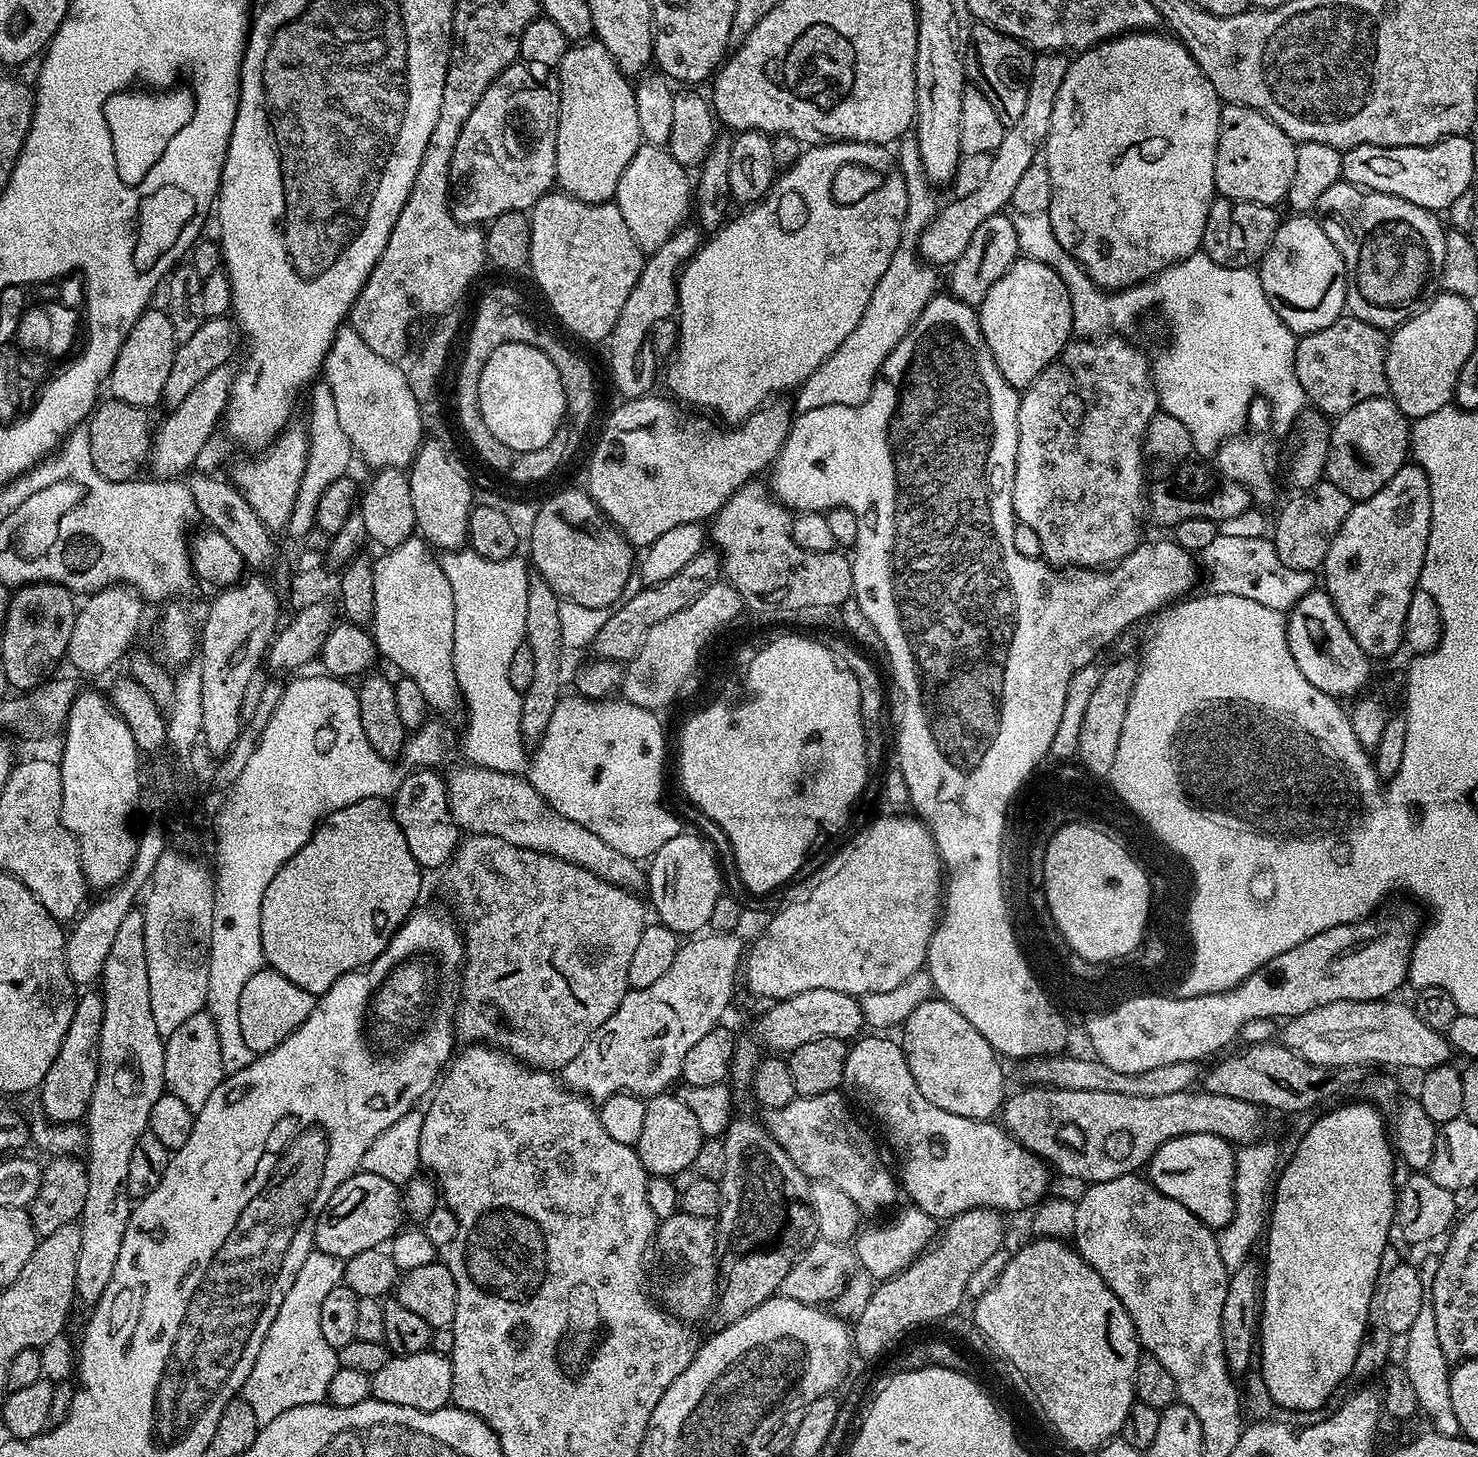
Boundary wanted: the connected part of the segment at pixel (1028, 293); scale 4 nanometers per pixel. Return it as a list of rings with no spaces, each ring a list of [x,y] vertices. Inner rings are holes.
[[[1016,259],[1010,270],[1006,270],[1006,274],[1002,274],[1002,278],[998,278],[998,282],[990,286],[990,290],[986,290],[986,298],[982,298],[978,305],[978,315],[986,346],[990,354],[994,354],[994,362],[998,362],[1002,378],[1006,378],[1006,382],[1010,382],[1010,386],[1017,390],[1023,390],[1033,384],[1042,374],[1044,367],[1056,359],[1056,355],[1074,336],[1068,287],[1064,285],[1062,278],[1058,278],[1058,274],[1050,265],[1037,260]]]

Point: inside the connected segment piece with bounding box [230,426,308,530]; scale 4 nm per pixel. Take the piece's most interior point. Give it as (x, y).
(269, 480)

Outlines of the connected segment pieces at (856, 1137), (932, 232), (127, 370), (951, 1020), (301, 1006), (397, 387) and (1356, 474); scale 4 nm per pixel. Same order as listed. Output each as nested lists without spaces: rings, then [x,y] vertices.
[[[843,1091],[797,1096],[786,1106],[771,1109],[767,1113],[768,1133],[790,1154],[794,1166],[802,1170],[809,1181],[825,1180],[851,1198],[861,1213],[868,1214],[875,1208],[896,1204],[902,1200],[902,1185],[895,1175],[884,1169],[876,1144],[868,1132],[852,1117]]]
[[[1063,51],[1042,52],[1033,59],[1030,82],[1026,90],[1026,106],[1022,109],[1022,115],[1019,116],[1018,122],[1014,122],[1014,126],[1004,129],[1002,146],[998,146],[998,150],[991,153],[992,161],[986,178],[980,183],[978,190],[974,190],[974,194],[952,198],[949,204],[945,203],[930,222],[930,226],[926,226],[926,230],[920,235],[918,251],[924,263],[933,266],[941,266],[940,264],[951,266],[958,258],[962,258],[966,246],[970,246],[970,238],[974,238],[974,230],[978,230],[978,226],[982,226],[982,222],[986,222],[986,218],[1001,215],[1011,205],[1016,183],[1022,178],[1025,170],[1030,170],[1030,166],[1037,163],[1044,147],[1044,141],[1047,140],[1054,102],[1058,102],[1058,90],[1062,90],[1062,78],[1066,78],[1066,70],[1070,63],[1069,57],[1064,56],[1067,55]]]
[[[149,310],[134,322],[134,330],[126,338],[122,350],[112,367],[110,388],[114,391],[115,399],[130,402],[130,406],[138,406],[145,410],[157,407],[162,398],[162,386],[166,386],[166,378],[170,374],[170,366],[174,366],[174,354],[177,341],[174,338],[174,326],[170,326],[167,311]]]
[[[939,998],[928,999],[904,1021],[902,1031],[904,1057],[926,1102],[975,1120],[992,1120],[1001,1111],[1006,1099],[1001,1057],[954,1006]]]
[[[267,966],[260,968],[258,974],[254,974],[250,982],[246,982],[246,987],[242,989],[242,998],[238,998],[238,1023],[242,1025],[242,1038],[246,1046],[250,1046],[250,1050],[257,1054],[272,1052],[287,1036],[294,1034],[294,1030],[298,1030],[298,1026],[306,1022],[306,1018],[310,1018],[317,1003],[317,997],[302,990],[302,986],[294,986],[290,978],[282,978],[282,974],[278,974],[273,968]]]
[[[350,326],[341,327],[332,340],[328,353],[324,355],[322,378],[328,383],[334,396],[334,406],[338,410],[338,423],[352,444],[353,453],[360,456],[372,467],[407,469],[415,458],[420,445],[425,443],[424,423],[418,410],[418,402],[414,402],[414,394],[408,385],[408,374],[395,360],[382,358],[382,354],[374,354],[366,342]]]
[[[1387,395],[1350,406],[1350,410],[1335,417],[1331,430],[1326,480],[1338,486],[1338,490],[1354,502],[1378,494],[1378,490],[1382,490],[1382,486],[1386,486],[1386,482],[1390,482],[1409,459],[1410,421]]]

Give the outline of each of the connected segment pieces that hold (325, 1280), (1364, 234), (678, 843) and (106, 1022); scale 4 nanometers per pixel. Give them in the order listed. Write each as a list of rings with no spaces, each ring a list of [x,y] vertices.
[[[314,1250],[302,1262],[290,1290],[286,1290],[286,1298],[282,1298],[282,1306],[278,1306],[278,1314],[274,1314],[274,1322],[266,1330],[262,1350],[258,1350],[242,1389],[242,1398],[250,1402],[250,1410],[254,1410],[254,1418],[261,1426],[274,1422],[286,1410],[294,1410],[294,1406],[319,1404],[327,1397],[330,1378],[340,1363],[336,1349],[322,1335],[322,1301],[343,1279],[344,1261]]]
[[[1338,183],[1322,193],[1314,209],[1322,230],[1338,246],[1348,271],[1348,298],[1346,308],[1362,322],[1370,322],[1376,328],[1395,330],[1420,311],[1437,291],[1442,254],[1446,252],[1446,228],[1440,225],[1435,211],[1414,206],[1406,198],[1398,198],[1381,192],[1356,188],[1353,184]]]
[[[688,830],[670,838],[662,850],[650,857],[646,868],[646,893],[650,908],[656,911],[655,919],[678,934],[700,934],[708,928],[714,902],[722,895],[720,868],[716,856],[700,836],[691,836]]]
[[[142,911],[129,912],[120,923],[118,934],[111,943],[110,954],[106,957],[105,966],[102,967],[98,979],[98,991],[104,1002],[98,1042],[100,1065],[86,1117],[88,1189],[86,1206],[78,1221],[82,1234],[82,1246],[78,1250],[76,1267],[76,1300],[84,1303],[85,1306],[96,1304],[98,1298],[102,1298],[102,1290],[106,1290],[110,1282],[110,1274],[114,1274],[114,1266],[118,1262],[118,1250],[122,1250],[122,1238],[126,1238],[128,1225],[128,1212],[126,1207],[124,1208],[126,1196],[124,1183],[126,1169],[130,1167],[130,1153],[134,1150],[134,1142],[138,1142],[138,1138],[142,1138],[142,1134],[148,1131],[148,1119],[150,1110],[154,1110],[154,1102],[158,1102],[158,1098],[166,1092],[163,1074],[165,1037],[160,1036],[154,1024],[154,1015],[150,1006],[150,983],[147,977]]]

